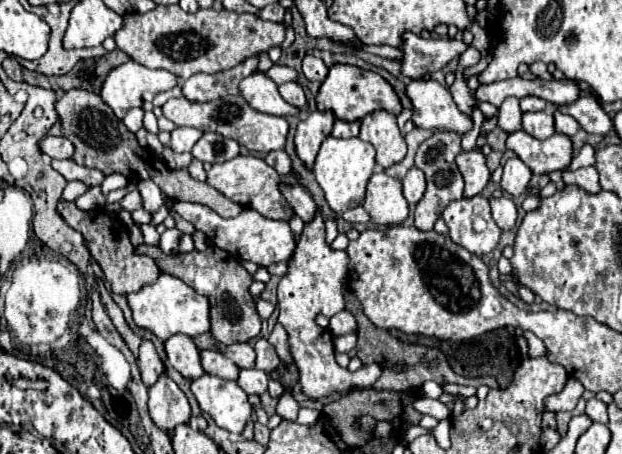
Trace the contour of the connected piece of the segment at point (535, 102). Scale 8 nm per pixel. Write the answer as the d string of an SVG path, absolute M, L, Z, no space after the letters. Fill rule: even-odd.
M522 97L520 99L520 109L526 113L526 111L544 111L548 107L548 103L540 97Z

